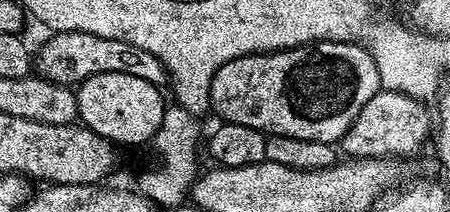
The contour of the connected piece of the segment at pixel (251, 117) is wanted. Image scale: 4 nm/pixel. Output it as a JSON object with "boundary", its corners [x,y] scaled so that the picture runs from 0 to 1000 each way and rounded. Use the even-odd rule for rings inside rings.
{"boundary":[[[716,189],[702,217],[629,226],[604,245],[564,245],[560,264],[533,264],[520,283],[507,283],[496,311],[487,311],[487,330],[478,330],[478,349],[469,368],[464,486],[471,524],[476,533],[482,524],[498,580],[558,594],[567,613],[589,627],[591,646],[636,637],[638,651],[687,656],[738,684],[742,670],[756,665],[758,642],[780,594],[780,575],[789,575],[798,519],[807,519],[807,500],[816,500],[816,481],[824,481],[824,462],[833,462],[833,443],[844,429],[849,429],[849,410],[838,297],[833,274],[824,274],[818,236],[789,203],[762,208],[753,189]]]}

